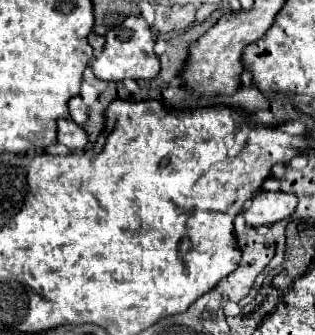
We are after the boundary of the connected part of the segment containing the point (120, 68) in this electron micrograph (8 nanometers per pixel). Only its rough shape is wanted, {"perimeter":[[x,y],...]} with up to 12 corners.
{"perimeter":[[127,16],[105,36],[91,62],[105,82],[151,80],[159,74],[155,34]]}

